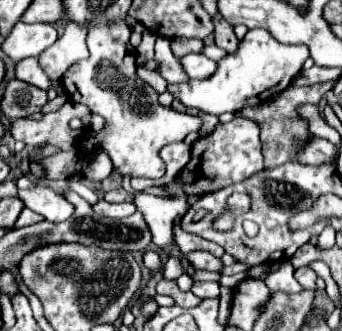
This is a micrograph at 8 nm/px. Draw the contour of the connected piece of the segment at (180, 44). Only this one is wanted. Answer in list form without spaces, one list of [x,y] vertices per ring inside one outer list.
[[[174,39],[172,41],[172,53],[176,59],[182,59],[188,53],[200,53],[202,45],[204,43],[198,39]]]

